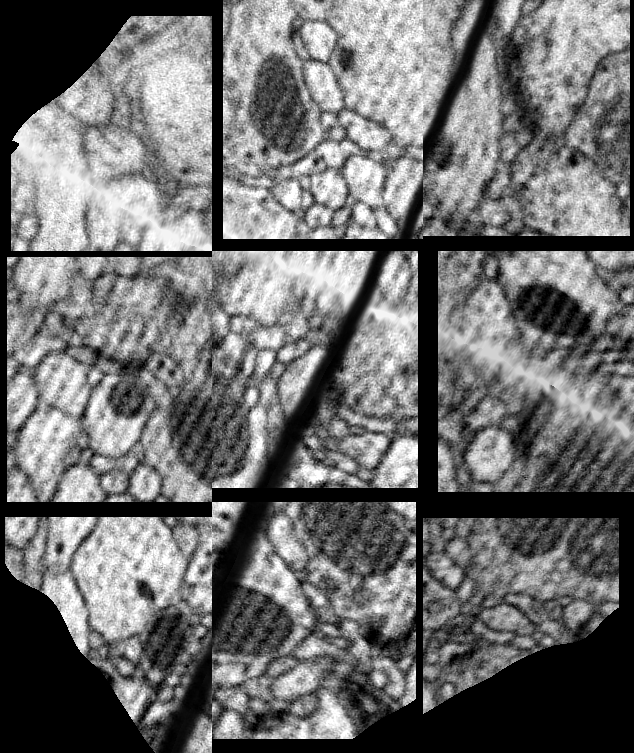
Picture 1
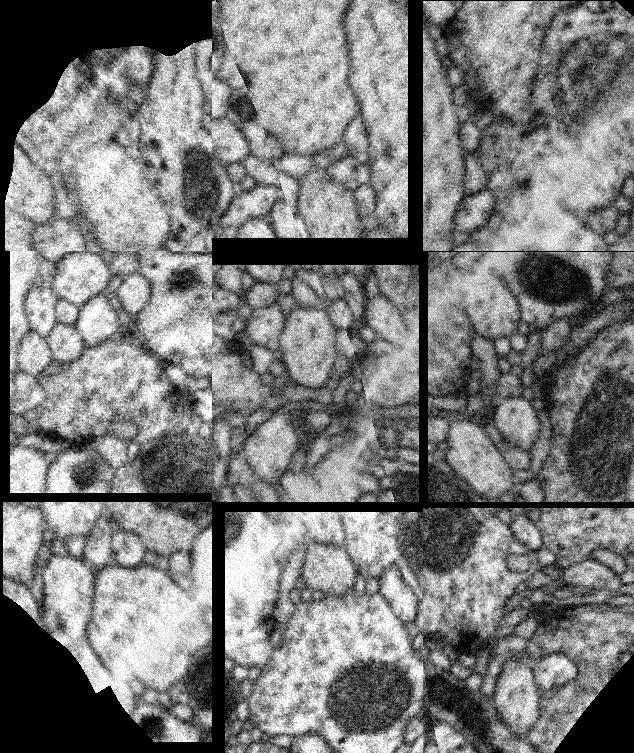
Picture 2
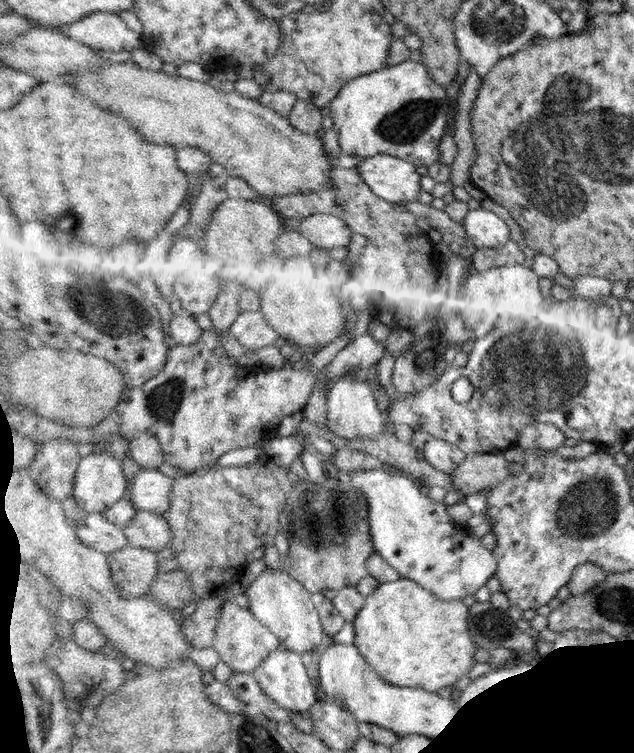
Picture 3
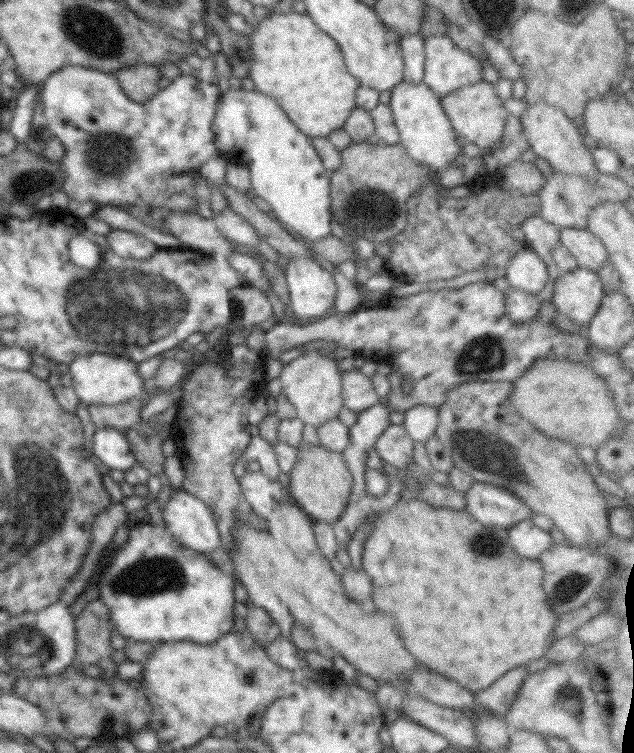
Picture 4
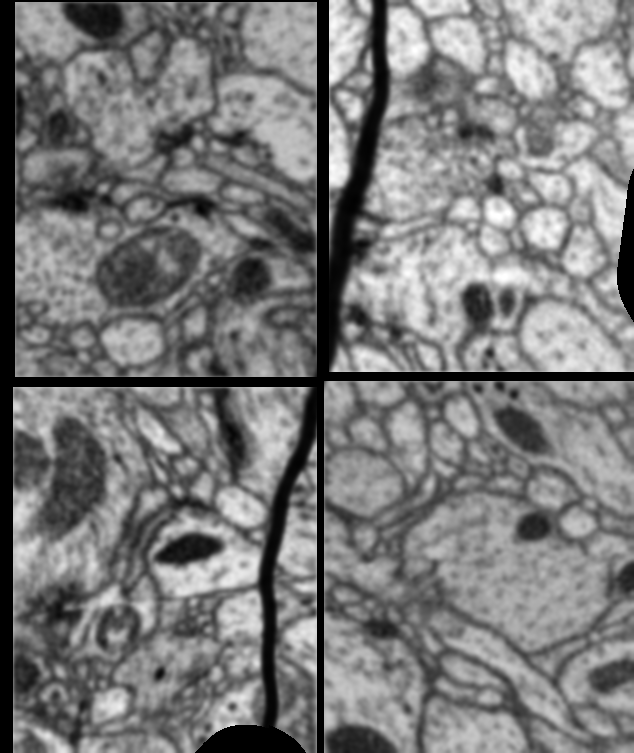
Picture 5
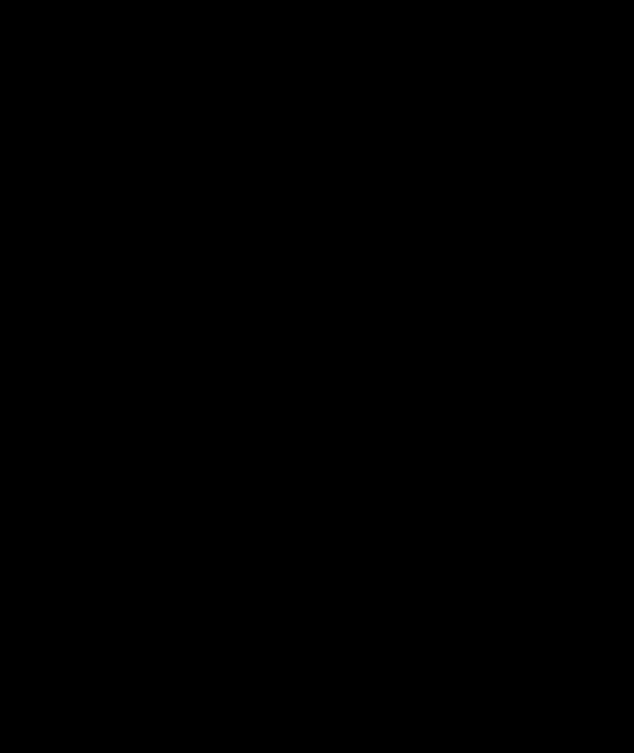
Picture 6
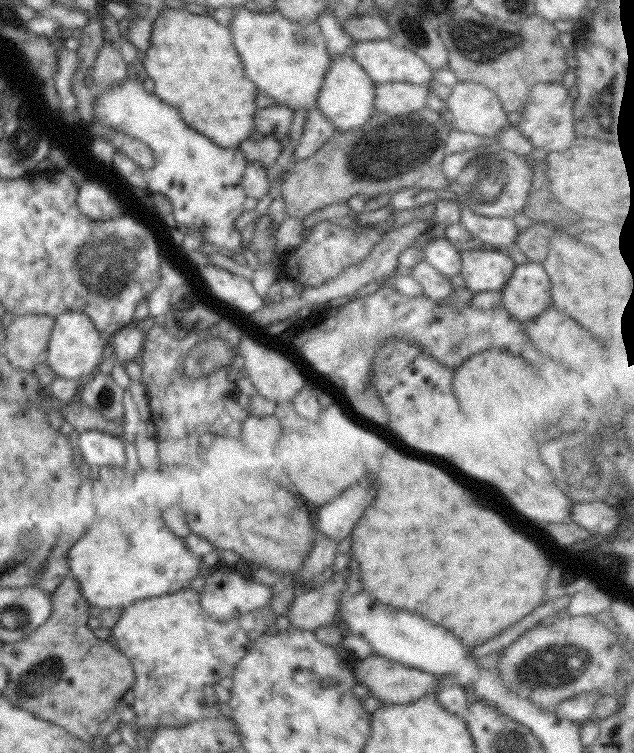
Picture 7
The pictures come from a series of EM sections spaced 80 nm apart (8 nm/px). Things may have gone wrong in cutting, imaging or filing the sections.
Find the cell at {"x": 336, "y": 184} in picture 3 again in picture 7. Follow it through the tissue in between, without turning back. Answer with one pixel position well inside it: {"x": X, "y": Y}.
{"x": 183, "y": 411}

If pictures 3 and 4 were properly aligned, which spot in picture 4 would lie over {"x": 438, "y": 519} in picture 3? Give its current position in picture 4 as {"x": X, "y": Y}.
{"x": 261, "y": 177}

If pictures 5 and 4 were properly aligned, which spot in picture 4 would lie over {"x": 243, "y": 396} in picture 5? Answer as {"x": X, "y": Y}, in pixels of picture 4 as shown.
{"x": 193, "y": 415}

